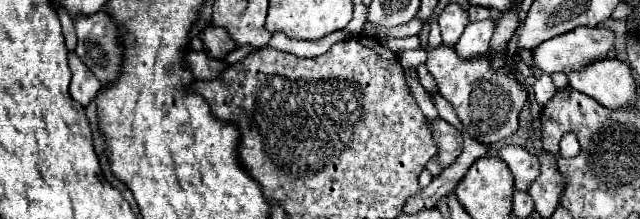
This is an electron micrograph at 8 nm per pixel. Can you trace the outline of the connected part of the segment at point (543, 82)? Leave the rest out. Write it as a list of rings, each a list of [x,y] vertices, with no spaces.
[[[544,74],[544,76],[540,76],[536,80],[536,84],[534,84],[534,98],[536,98],[536,102],[540,106],[544,106],[546,100],[548,100],[548,96],[552,96],[554,92],[556,92],[556,86],[554,86],[550,74]]]

